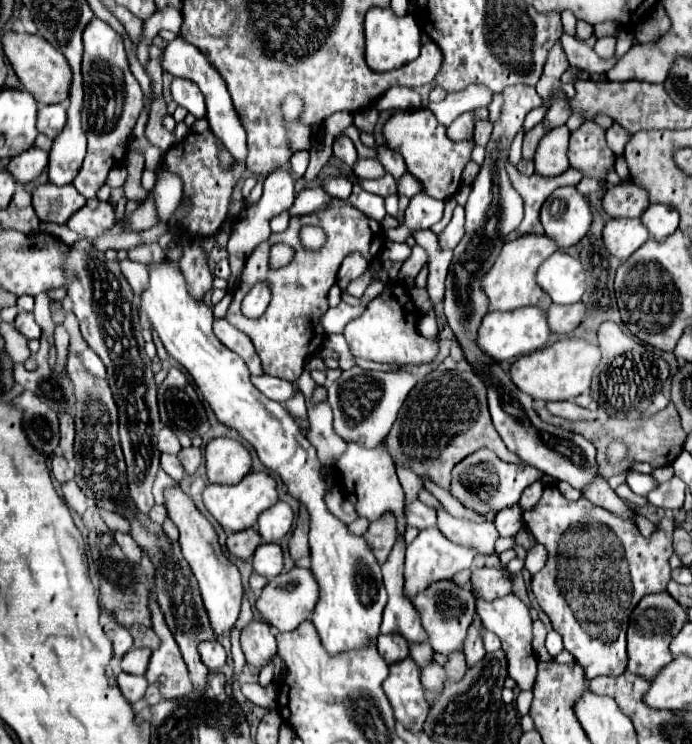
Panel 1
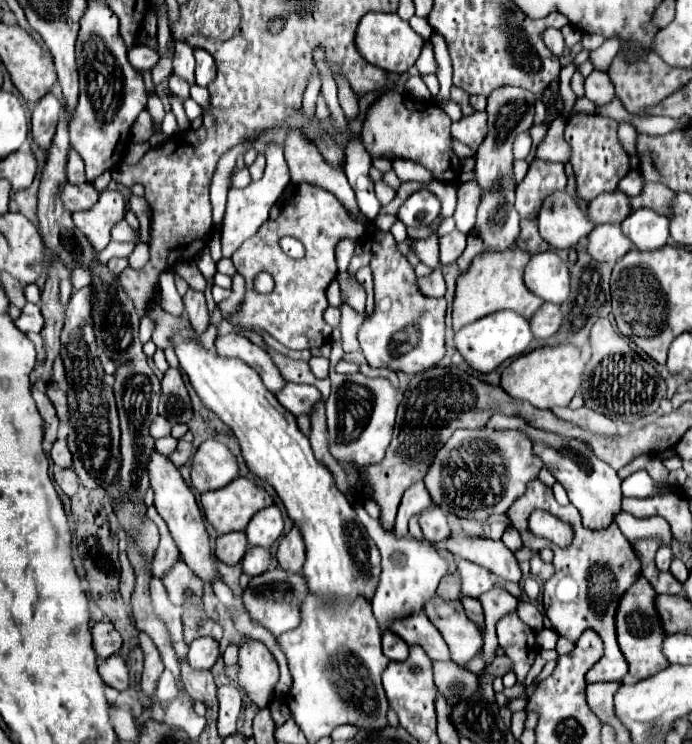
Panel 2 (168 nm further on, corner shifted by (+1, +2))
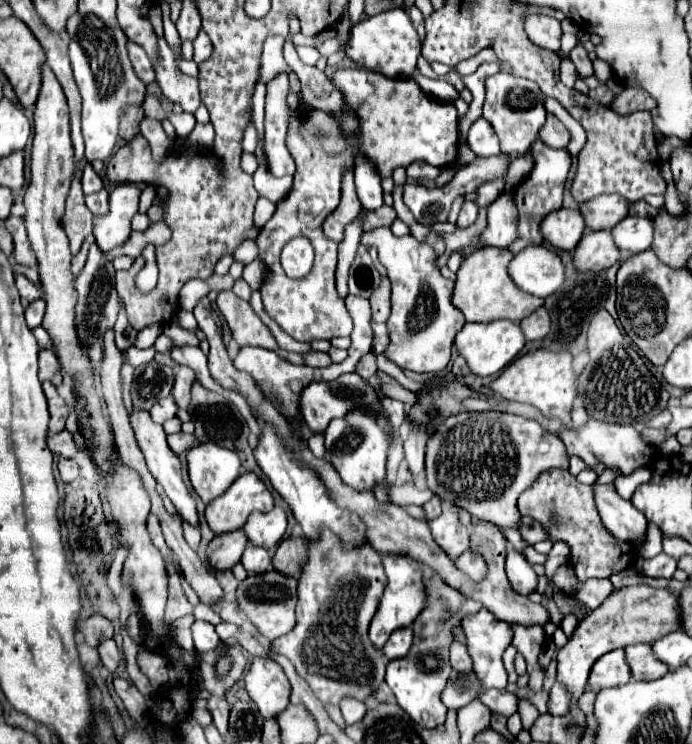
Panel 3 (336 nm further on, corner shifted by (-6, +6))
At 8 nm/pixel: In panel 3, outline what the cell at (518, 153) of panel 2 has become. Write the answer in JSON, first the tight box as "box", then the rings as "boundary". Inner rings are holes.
{"box":[477,177,505,207],"boundary":[[[505,177],[481,185],[481,187],[477,189],[477,193],[479,193],[479,197],[477,197],[477,205],[479,205],[479,207],[483,207],[483,205],[491,205],[491,203],[501,195],[503,187],[505,187]]]}

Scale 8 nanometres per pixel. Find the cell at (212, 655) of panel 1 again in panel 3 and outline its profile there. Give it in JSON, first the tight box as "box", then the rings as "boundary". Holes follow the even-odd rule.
{"box":[191,621,221,651],"boundary":[[[195,621],[191,631],[193,631],[193,641],[195,641],[197,651],[215,649],[221,643],[219,635],[215,633],[215,627],[211,623],[207,623],[207,621]]]}

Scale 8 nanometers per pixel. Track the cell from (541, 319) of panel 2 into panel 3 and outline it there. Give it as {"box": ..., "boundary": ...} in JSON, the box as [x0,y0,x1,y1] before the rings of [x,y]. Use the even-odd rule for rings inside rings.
{"box":[519,307,549,341],"boundary":[[[539,307],[535,313],[521,319],[519,327],[521,327],[527,341],[543,339],[547,335],[547,331],[549,331],[549,313],[543,307]]]}

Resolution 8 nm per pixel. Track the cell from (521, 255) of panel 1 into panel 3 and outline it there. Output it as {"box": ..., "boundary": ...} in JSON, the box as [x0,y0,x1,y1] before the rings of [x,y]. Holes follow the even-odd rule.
{"box":[453,247,543,321],"boundary":[[[479,247],[475,249],[459,267],[457,281],[453,289],[453,305],[465,315],[467,321],[495,321],[495,319],[509,319],[509,321],[521,321],[523,317],[531,315],[535,309],[543,305],[541,297],[525,295],[511,283],[511,277],[507,275],[507,263],[511,261],[511,251],[501,247]]]}

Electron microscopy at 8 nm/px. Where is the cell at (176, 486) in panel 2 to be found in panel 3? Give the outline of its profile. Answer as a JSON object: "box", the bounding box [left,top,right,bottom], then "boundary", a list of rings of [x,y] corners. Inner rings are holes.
{"box":[129,409,199,523],"boundary":[[[133,409],[131,415],[129,415],[129,421],[131,421],[131,427],[133,427],[133,435],[135,435],[135,441],[147,461],[147,467],[151,471],[151,475],[155,477],[155,481],[165,489],[167,497],[173,501],[173,505],[177,507],[179,515],[183,515],[189,523],[199,523],[197,519],[197,509],[195,509],[195,499],[191,495],[191,491],[185,487],[183,479],[181,479],[181,463],[177,459],[177,455],[169,449],[167,441],[165,441],[165,431],[159,423],[155,423],[149,415],[149,411],[143,411],[143,409]]]}

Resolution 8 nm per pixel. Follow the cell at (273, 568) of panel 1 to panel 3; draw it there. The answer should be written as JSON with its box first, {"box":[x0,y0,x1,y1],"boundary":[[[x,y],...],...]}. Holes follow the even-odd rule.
{"box":[241,543,271,573],"boundary":[[[249,543],[243,557],[241,557],[241,565],[245,567],[247,573],[265,573],[271,565],[271,555],[267,549],[255,547]]]}

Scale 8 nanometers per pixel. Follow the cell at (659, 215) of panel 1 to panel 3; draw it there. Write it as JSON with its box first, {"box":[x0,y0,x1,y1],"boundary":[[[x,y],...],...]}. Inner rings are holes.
{"box":[611,217,653,255],"boundary":[[[625,217],[611,229],[611,233],[619,251],[623,255],[633,255],[651,247],[653,223],[649,217]]]}

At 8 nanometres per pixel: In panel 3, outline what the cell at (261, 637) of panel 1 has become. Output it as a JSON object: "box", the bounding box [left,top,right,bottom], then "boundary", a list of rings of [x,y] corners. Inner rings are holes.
{"box":[245,659,291,719],"boundary":[[[253,659],[245,673],[245,689],[265,719],[277,717],[289,705],[291,685],[281,665],[271,659]]]}

